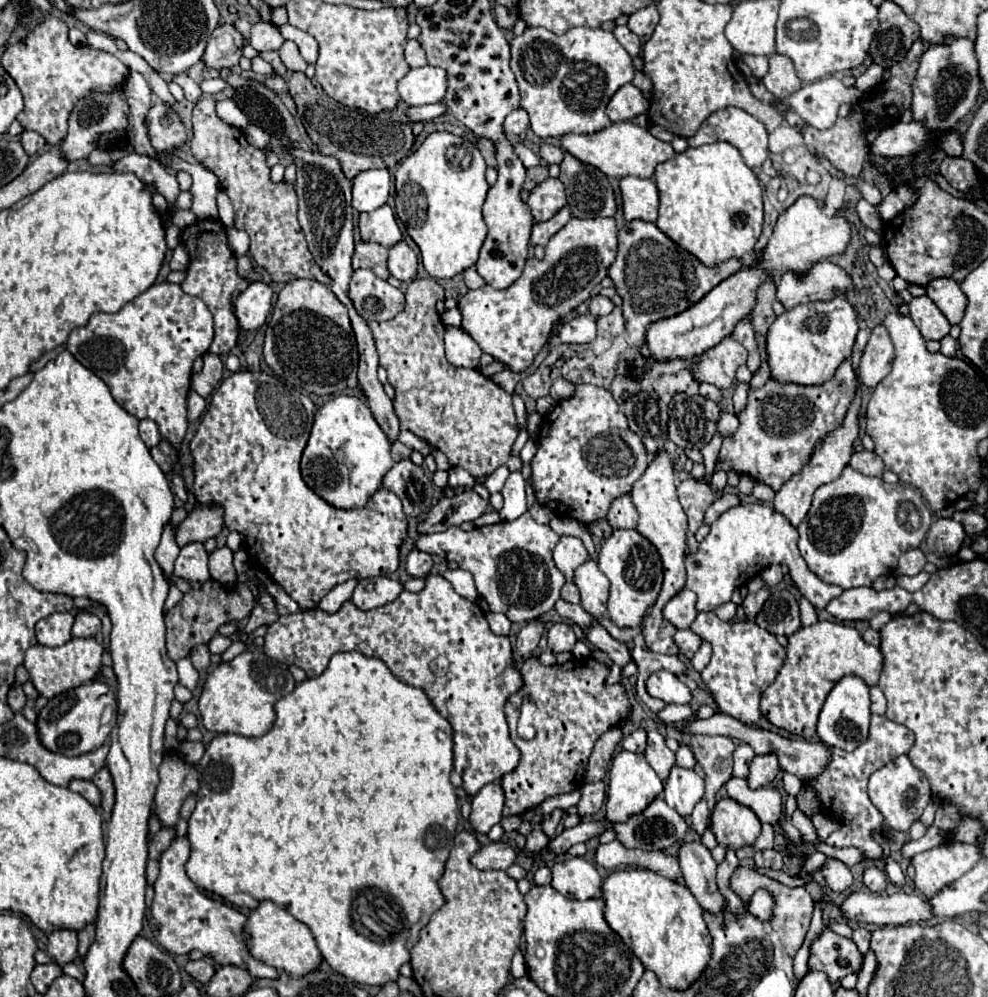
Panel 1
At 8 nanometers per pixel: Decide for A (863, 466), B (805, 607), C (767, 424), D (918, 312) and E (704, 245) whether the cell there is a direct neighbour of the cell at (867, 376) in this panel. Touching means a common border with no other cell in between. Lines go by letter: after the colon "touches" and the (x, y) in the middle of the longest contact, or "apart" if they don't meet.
A: apart
B: apart
C: touches (857, 376)
D: apart
E: apart

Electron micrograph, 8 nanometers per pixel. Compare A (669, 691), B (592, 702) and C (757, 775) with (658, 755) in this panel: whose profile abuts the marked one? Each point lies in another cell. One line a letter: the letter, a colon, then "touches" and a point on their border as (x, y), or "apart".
A: apart
B: apart
C: apart

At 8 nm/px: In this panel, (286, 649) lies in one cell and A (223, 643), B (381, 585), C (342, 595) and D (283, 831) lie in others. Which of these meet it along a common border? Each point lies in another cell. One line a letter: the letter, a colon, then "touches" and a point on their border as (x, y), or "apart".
A: apart
B: touches (376, 606)
C: touches (334, 612)
D: touches (403, 682)

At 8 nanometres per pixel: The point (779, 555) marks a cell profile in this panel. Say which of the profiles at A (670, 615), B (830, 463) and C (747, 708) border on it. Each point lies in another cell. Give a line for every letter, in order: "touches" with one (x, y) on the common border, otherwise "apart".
A: touches (696, 597)
B: touches (783, 516)
C: touches (706, 611)

